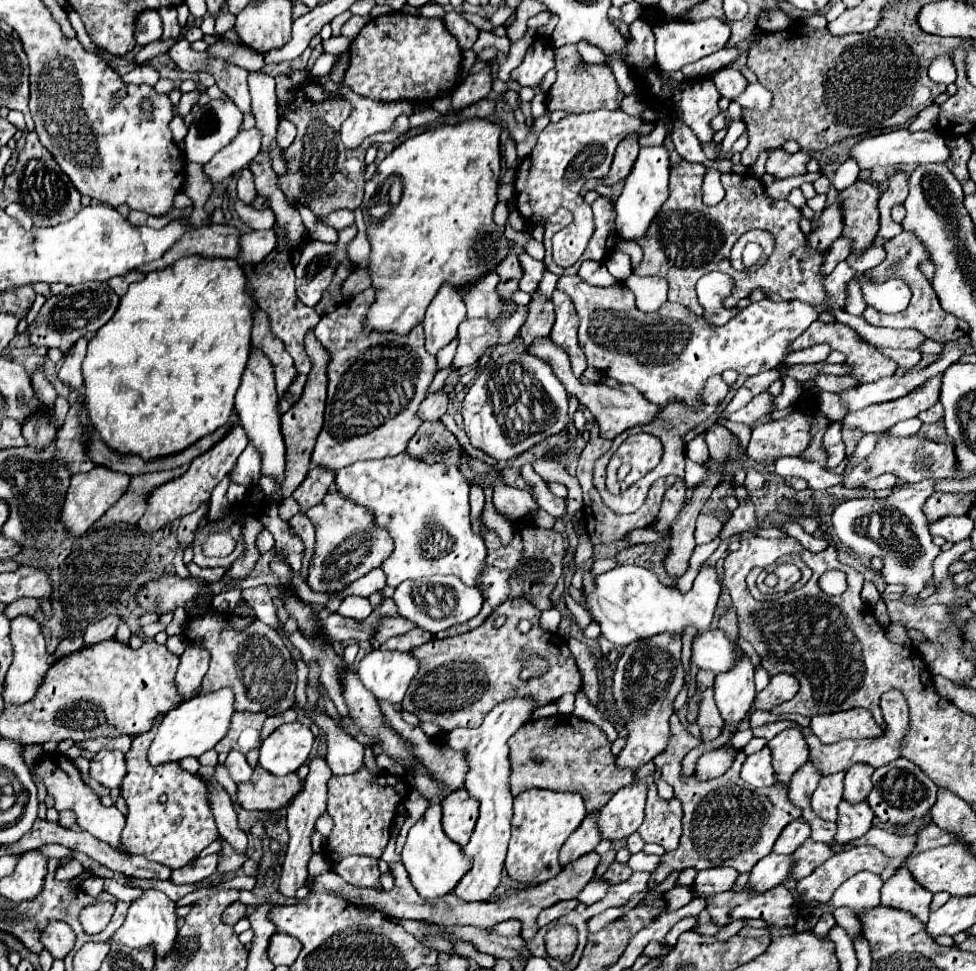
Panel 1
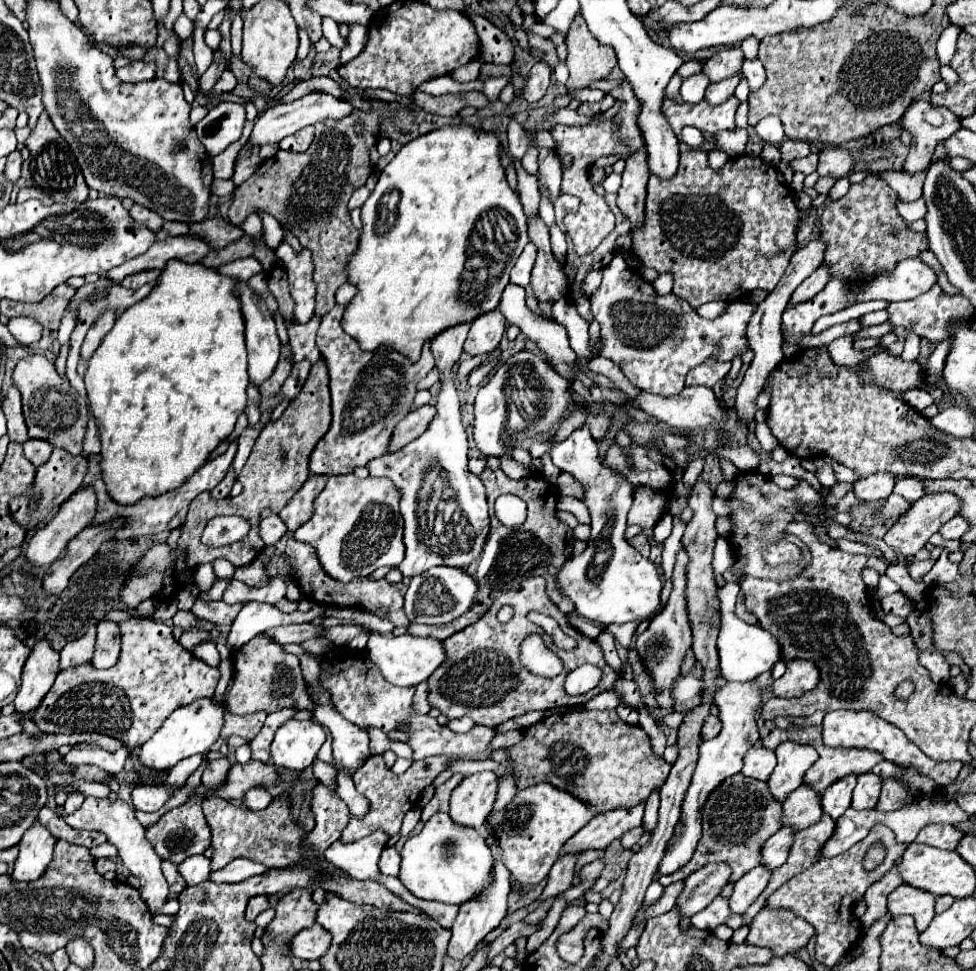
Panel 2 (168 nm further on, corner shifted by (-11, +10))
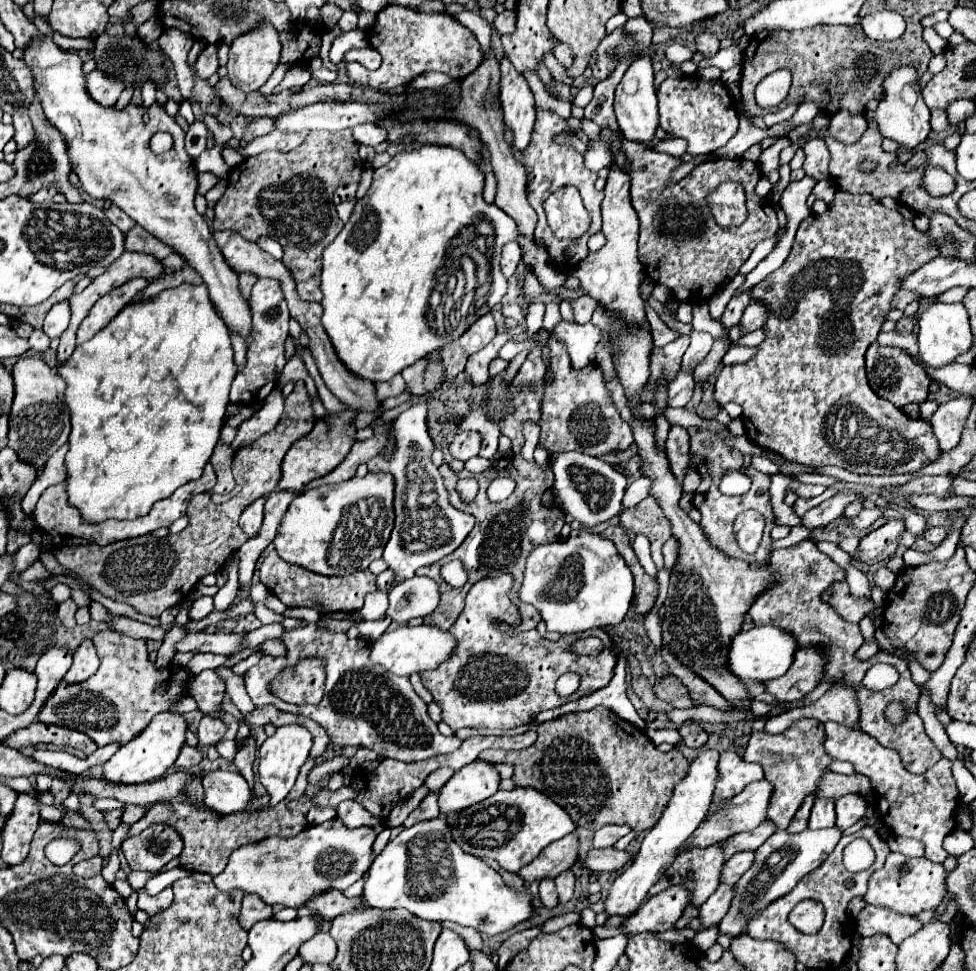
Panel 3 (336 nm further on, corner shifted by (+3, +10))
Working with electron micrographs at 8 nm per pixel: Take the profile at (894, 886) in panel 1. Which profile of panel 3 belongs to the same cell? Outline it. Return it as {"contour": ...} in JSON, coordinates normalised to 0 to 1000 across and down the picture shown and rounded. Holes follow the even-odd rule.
{"contour":[[[887,932],[877,944],[881,963],[910,963],[918,973],[922,973],[930,963],[936,963],[945,951],[936,942],[924,942],[914,938],[912,934]]]}

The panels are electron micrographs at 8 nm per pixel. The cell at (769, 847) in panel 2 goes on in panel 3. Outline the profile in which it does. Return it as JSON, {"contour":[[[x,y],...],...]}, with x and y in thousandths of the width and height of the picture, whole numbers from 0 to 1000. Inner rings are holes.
{"contour":[[[756,876],[754,881],[750,881],[746,885],[746,889],[742,891],[742,905],[740,907],[746,911],[752,911],[760,903],[760,899],[764,899],[770,893],[773,883],[775,883],[775,876]]]}

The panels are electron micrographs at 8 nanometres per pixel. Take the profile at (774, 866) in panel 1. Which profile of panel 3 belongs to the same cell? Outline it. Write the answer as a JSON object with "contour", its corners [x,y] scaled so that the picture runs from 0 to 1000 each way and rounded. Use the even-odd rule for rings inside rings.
{"contour":[[[738,909],[738,913],[723,926],[723,930],[717,936],[721,955],[730,955],[730,953],[738,951],[738,946],[744,942],[746,934],[748,934],[752,922],[754,922],[754,911]]]}

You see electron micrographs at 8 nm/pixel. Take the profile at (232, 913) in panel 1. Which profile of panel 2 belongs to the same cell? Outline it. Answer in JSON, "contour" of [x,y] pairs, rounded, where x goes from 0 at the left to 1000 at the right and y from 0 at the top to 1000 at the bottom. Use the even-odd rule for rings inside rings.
{"contour":[[[264,922],[264,924],[258,924],[254,928],[254,934],[252,934],[252,946],[254,949],[260,949],[268,938],[275,936],[275,924],[273,922]]]}

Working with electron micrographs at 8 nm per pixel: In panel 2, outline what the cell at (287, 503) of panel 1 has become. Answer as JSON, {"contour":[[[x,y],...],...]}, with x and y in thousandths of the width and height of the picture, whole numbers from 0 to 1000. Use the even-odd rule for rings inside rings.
{"contour":[[[365,489],[338,491],[322,516],[318,537],[301,547],[301,555],[320,561],[332,588],[350,600],[377,594],[393,582],[406,584],[414,576],[414,541],[408,516],[408,502],[404,502],[400,493],[367,493]]]}

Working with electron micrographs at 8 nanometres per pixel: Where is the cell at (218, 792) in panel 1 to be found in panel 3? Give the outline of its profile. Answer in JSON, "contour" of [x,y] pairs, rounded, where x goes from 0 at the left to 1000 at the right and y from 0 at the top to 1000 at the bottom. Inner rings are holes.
{"contour":[[[189,767],[186,773],[184,773],[184,780],[180,782],[180,788],[184,788],[184,790],[201,790],[201,788],[205,788],[205,784],[207,784],[207,775],[201,769]]]}

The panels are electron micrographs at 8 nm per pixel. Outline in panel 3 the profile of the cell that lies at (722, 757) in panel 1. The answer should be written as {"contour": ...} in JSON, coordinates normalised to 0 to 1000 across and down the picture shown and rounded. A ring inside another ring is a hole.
{"contour":[[[721,767],[717,771],[715,780],[705,788],[703,798],[691,811],[691,817],[689,817],[682,833],[680,833],[676,846],[672,848],[672,852],[668,852],[662,858],[658,872],[652,878],[650,887],[629,907],[629,911],[623,920],[623,926],[621,926],[621,942],[645,942],[645,940],[650,940],[656,934],[656,930],[664,924],[664,916],[691,889],[691,885],[695,883],[695,874],[715,854],[715,850],[719,848],[719,843],[721,843],[721,839],[723,839],[723,835],[730,827],[732,808],[734,808],[734,802],[736,802],[736,782],[738,782],[738,775],[734,771],[727,771],[727,769]]]}

